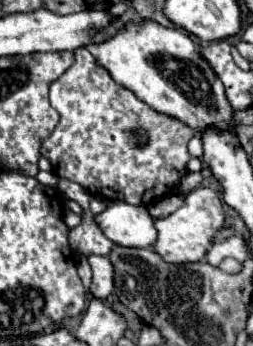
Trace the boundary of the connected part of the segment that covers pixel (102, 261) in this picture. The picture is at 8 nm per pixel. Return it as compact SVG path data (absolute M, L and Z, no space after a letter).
M88 257L92 267L92 293L98 299L106 299L114 291L114 265L110 265L110 257Z

